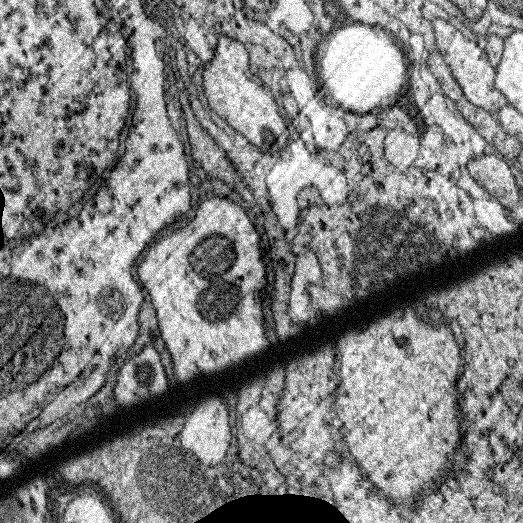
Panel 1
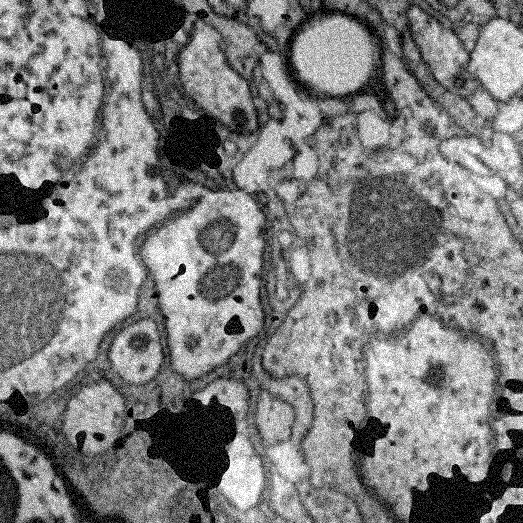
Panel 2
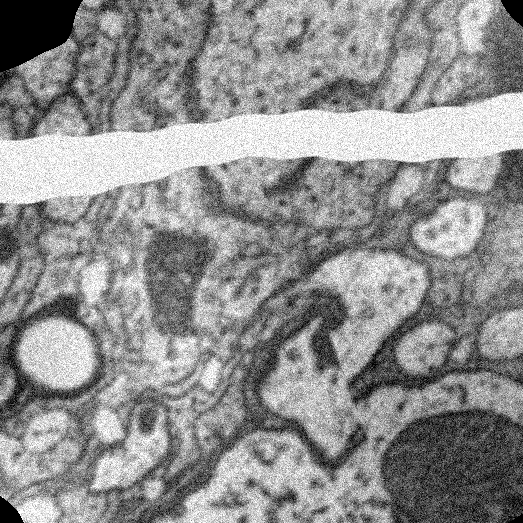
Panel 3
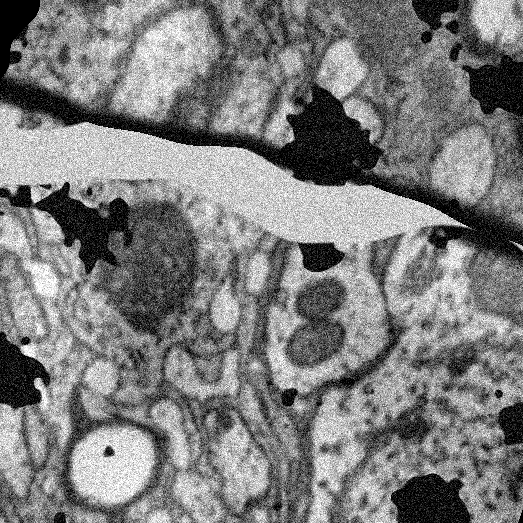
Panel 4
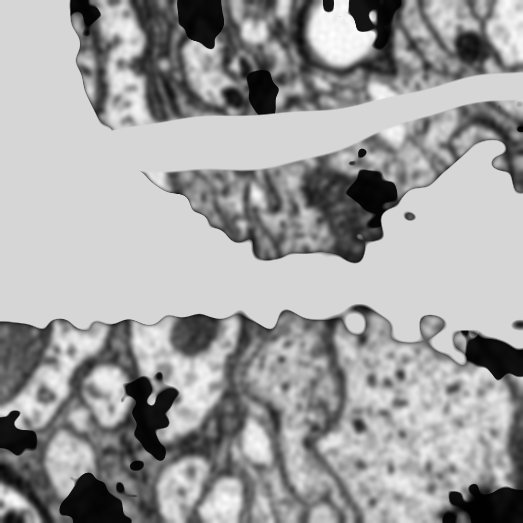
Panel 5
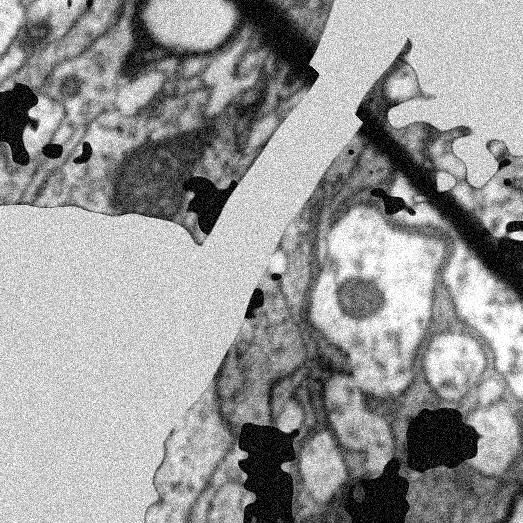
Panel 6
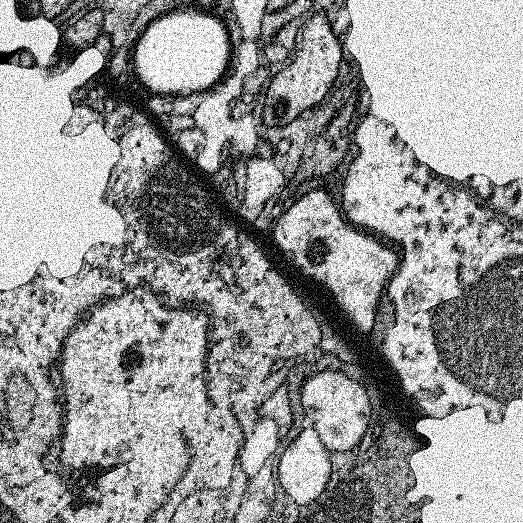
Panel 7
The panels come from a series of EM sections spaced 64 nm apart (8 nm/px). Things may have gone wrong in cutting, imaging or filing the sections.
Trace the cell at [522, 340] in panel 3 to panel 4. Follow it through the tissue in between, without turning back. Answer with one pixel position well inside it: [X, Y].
[461, 170]

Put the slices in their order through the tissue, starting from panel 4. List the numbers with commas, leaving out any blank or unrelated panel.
4, 1, 2, 7, 6, 5, 3

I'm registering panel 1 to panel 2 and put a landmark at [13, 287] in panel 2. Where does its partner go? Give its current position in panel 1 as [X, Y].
[10, 313]

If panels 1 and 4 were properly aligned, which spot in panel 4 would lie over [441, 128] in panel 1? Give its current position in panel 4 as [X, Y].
[60, 386]

